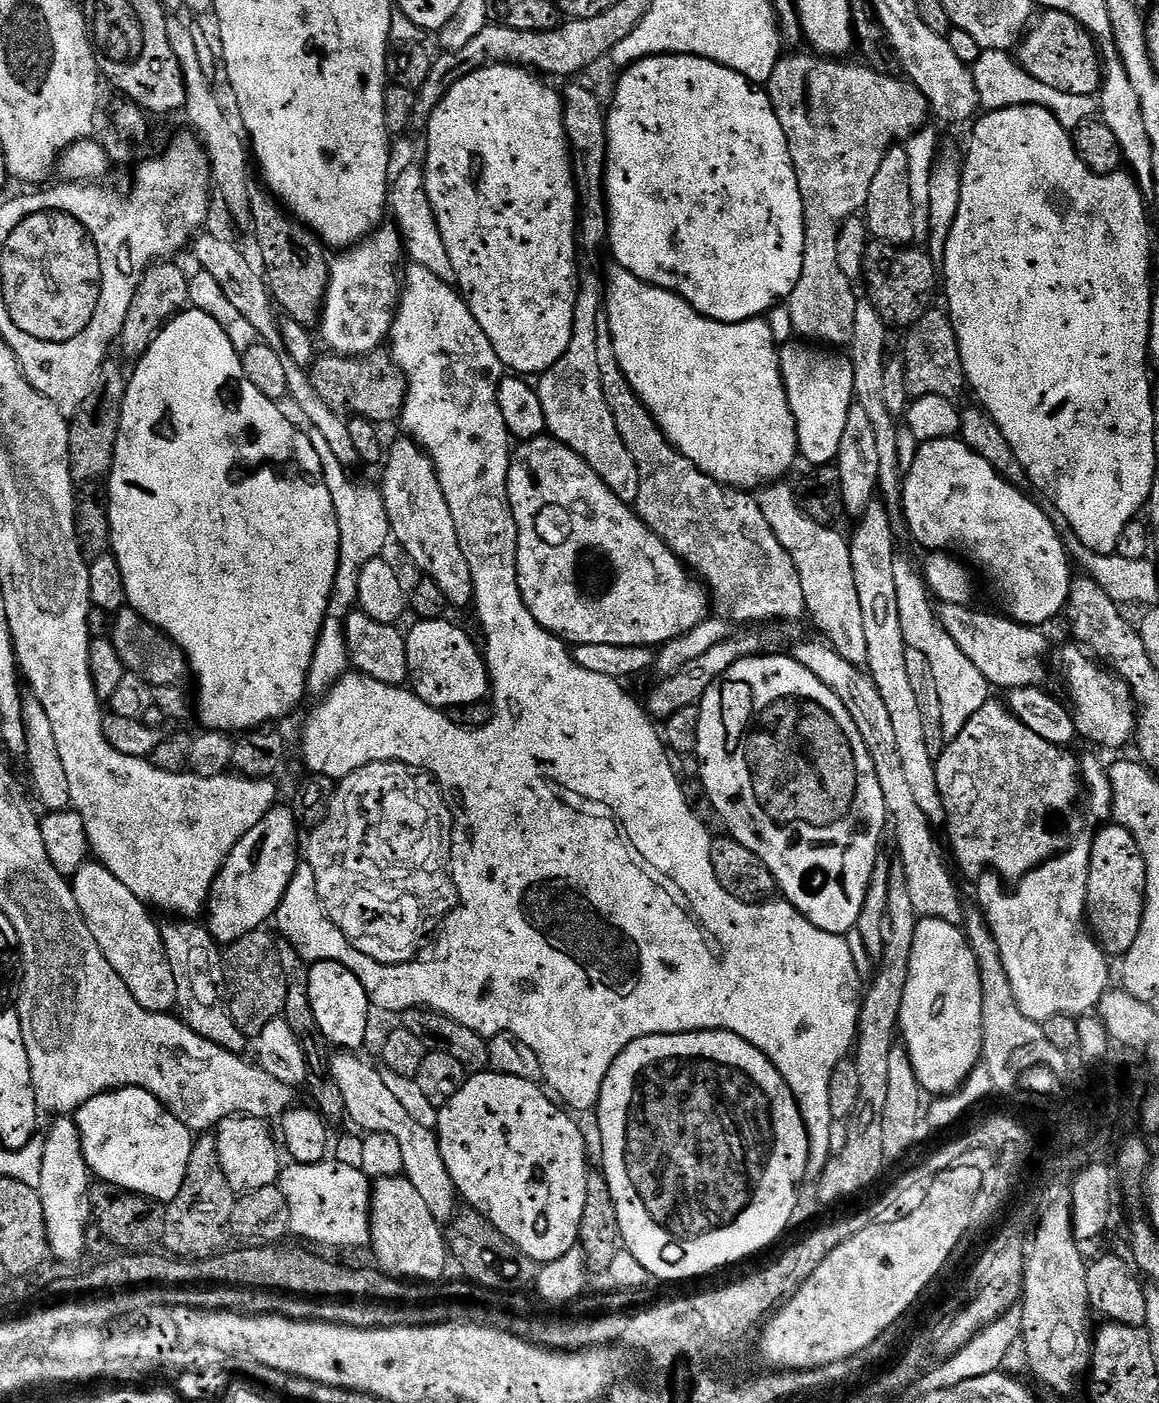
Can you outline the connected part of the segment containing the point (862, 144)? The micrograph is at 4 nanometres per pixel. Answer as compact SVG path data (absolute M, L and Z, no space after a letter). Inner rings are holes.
M812 56L777 59L766 76L766 100L770 105L771 115L780 123L780 130L784 133L788 162L800 191L800 204L808 204L808 213L804 215L803 269L797 273L792 285L792 295L786 300L788 320L792 323L793 330L800 335L797 337L820 346L832 346L828 344L844 344L848 338L851 339L858 303L858 298L855 298L851 290L851 281L837 270L836 243L841 224L861 207L862 197L868 183L872 181L872 173L880 165L880 159L892 145L919 132L926 122L924 115L927 117L930 109L924 95L912 87L911 83L903 79L895 80L888 72L876 72L863 63L836 64L840 62L832 58Z

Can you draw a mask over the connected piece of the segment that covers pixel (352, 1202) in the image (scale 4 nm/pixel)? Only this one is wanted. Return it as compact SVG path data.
M325 1158L318 1163L285 1165L276 1187L286 1213L290 1232L305 1243L330 1248L354 1248L360 1240L360 1212L370 1202L370 1182L355 1165Z

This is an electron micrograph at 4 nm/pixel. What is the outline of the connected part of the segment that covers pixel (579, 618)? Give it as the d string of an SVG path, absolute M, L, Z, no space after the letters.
M541 434L533 440L526 440L515 445L516 453L508 464L508 496L506 503L514 525L514 579L528 613L536 620L539 628L552 633L561 641L569 640L569 645L589 644L590 646L638 646L655 649L668 644L684 632L694 630L698 622L706 619L710 612L710 597L703 587L690 575L669 549L646 527L631 507L628 508L611 492L609 485L597 476L579 456L557 440Z

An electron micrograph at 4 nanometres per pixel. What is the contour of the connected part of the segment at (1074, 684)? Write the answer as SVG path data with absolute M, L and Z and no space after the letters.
M1071 647L1060 652L1060 676L1064 679L1064 688L1072 703L1070 717L1075 735L1080 735L1082 739L1089 740L1100 748L1120 748L1127 740L1129 743L1133 739L1133 713L1124 709L1119 694L1112 689L1113 677L1085 649Z

